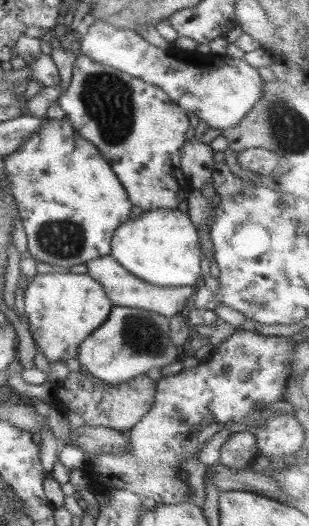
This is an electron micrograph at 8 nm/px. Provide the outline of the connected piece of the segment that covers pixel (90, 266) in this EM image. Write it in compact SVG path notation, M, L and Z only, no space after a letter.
M109 255L87 260L85 266L87 275L101 285L105 294L107 294L107 298L109 298L111 306L127 306L171 318L181 313L185 303L194 297L195 287L153 286L127 272Z

